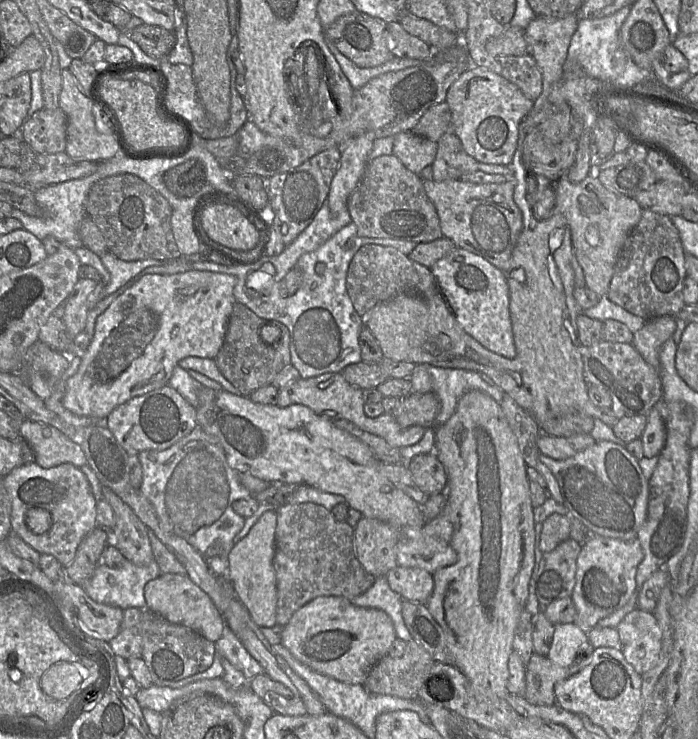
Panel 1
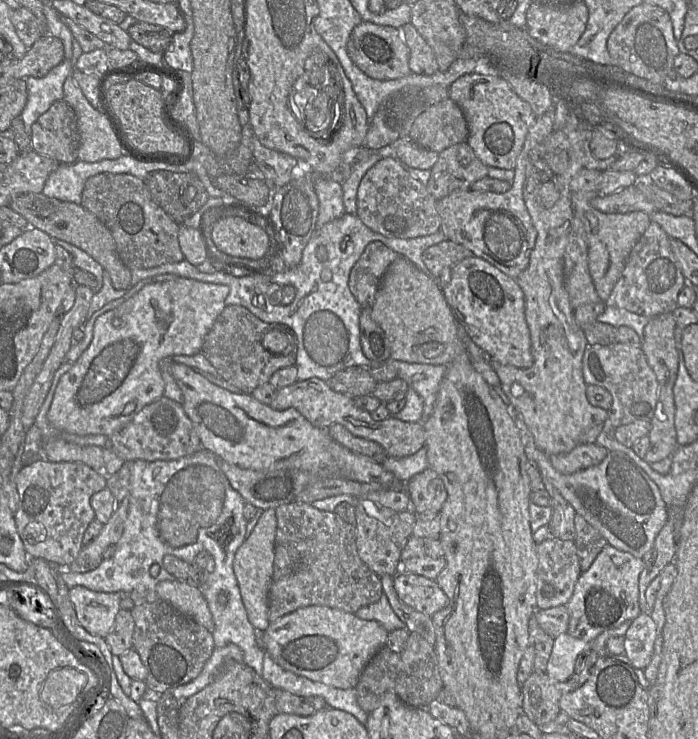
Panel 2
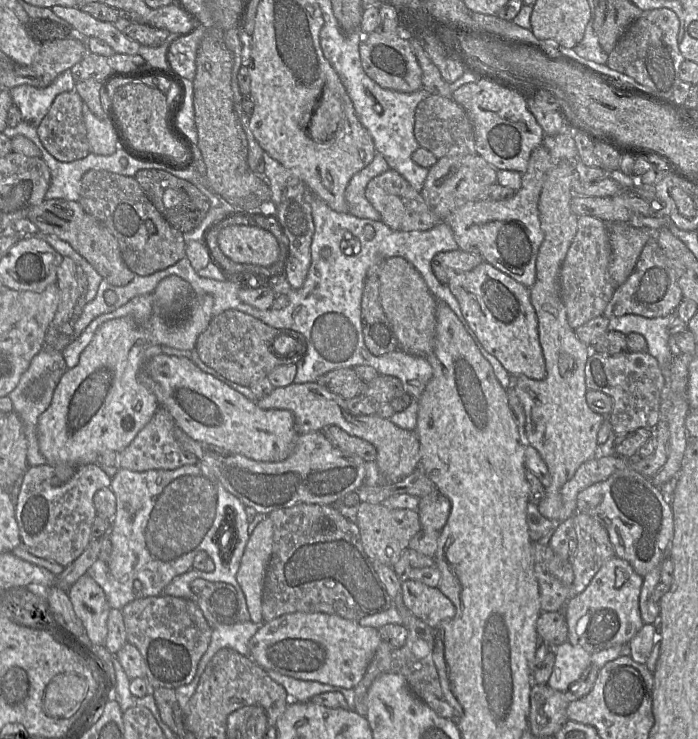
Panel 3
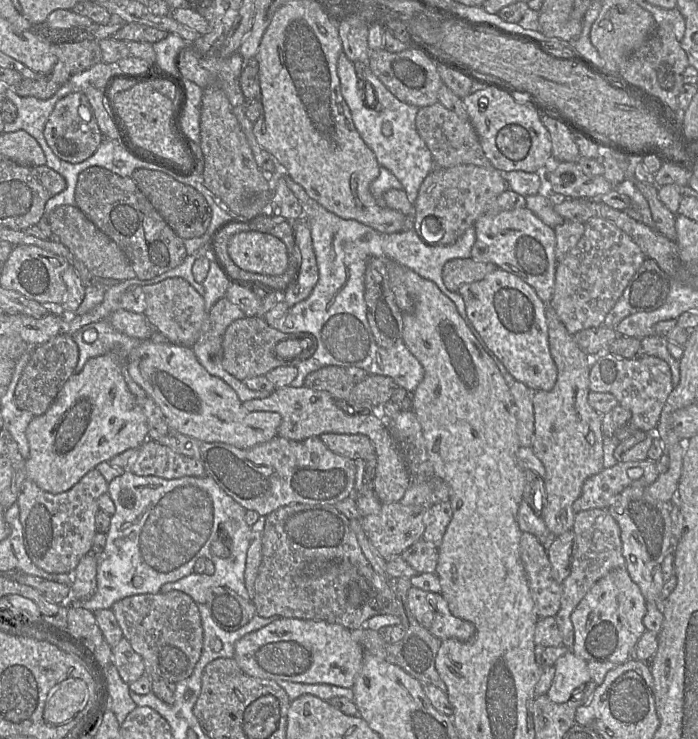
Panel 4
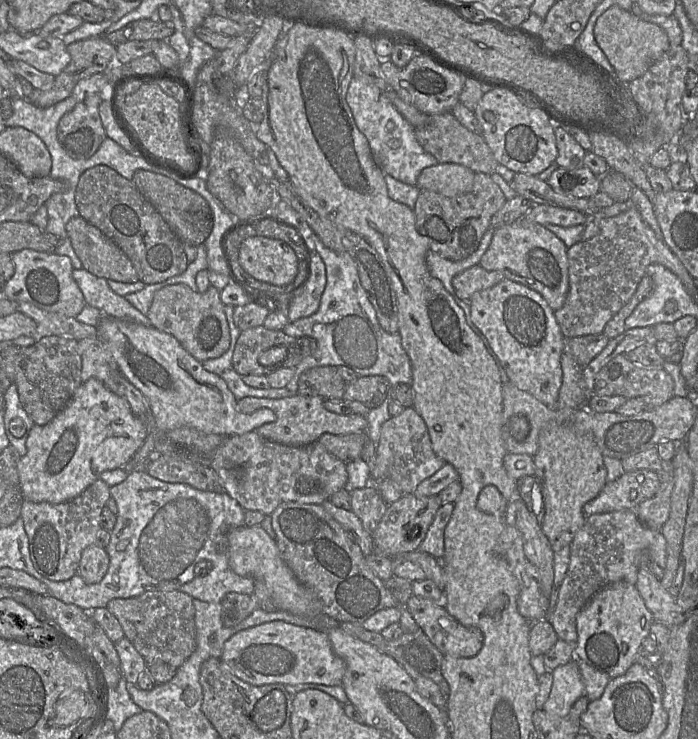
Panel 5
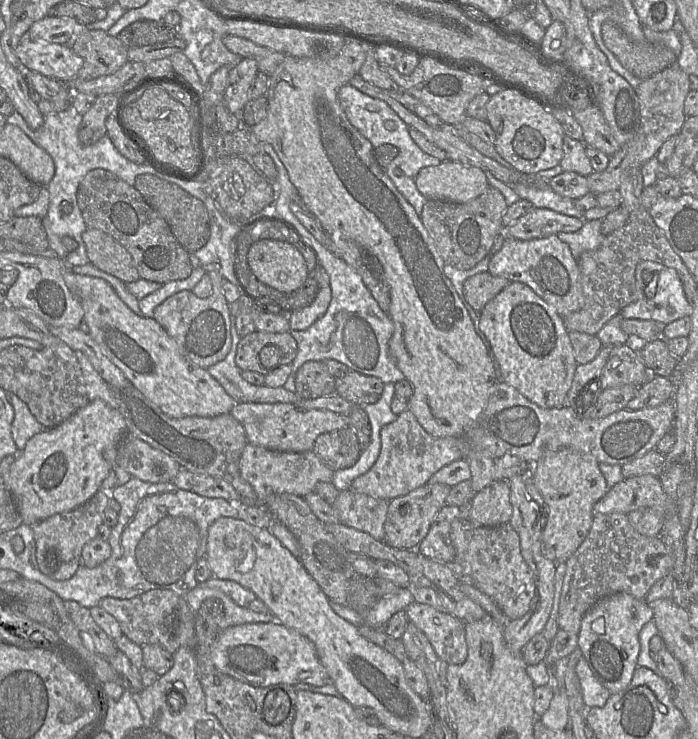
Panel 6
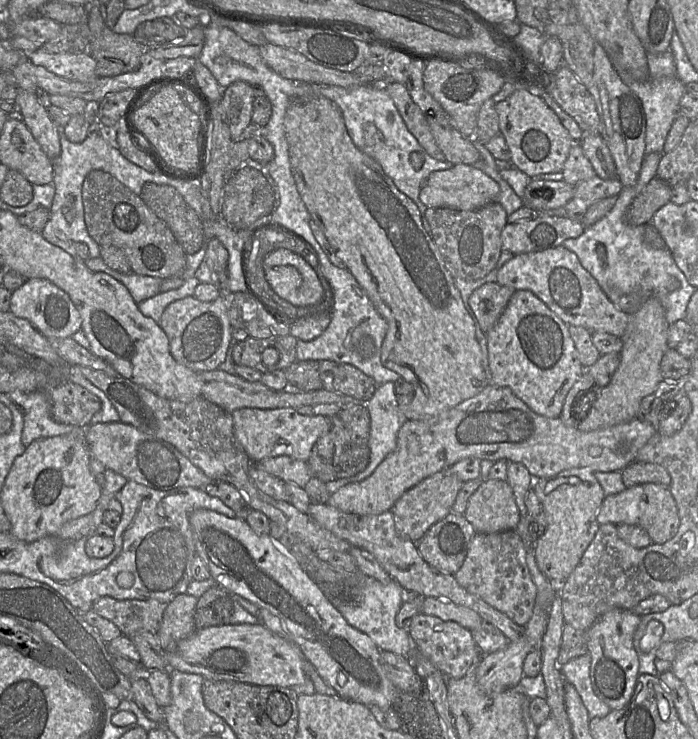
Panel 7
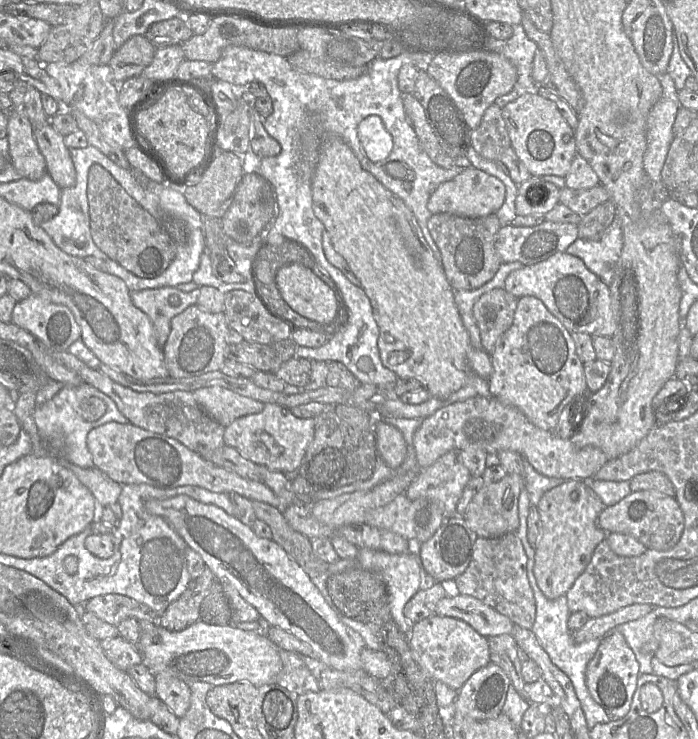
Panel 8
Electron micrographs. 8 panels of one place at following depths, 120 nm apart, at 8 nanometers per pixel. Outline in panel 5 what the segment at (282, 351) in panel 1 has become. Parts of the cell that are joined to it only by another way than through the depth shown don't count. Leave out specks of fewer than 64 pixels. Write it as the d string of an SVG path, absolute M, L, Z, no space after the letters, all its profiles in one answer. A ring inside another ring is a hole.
M260 325L240 332L232 356L232 366L241 376L267 376L277 370L278 364L289 361L295 350L300 355L300 343L294 337L286 335L283 330L269 330ZM273 346L286 347L286 359L272 366L260 365L260 353Z

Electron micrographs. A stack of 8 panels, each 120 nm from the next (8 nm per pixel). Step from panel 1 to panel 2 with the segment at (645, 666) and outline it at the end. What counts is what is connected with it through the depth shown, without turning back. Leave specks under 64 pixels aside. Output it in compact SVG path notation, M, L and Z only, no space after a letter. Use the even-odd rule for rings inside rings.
M641 612L624 635L624 651L631 664L644 670L651 662L657 637L657 625L650 614Z

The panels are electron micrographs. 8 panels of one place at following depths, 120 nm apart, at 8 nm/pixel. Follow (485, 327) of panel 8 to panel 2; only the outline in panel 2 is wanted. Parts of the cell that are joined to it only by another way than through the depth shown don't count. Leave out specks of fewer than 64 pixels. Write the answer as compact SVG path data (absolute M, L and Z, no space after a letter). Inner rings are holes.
M444 240L427 248L422 253L422 260L432 276L438 278L444 269L449 269L470 256L473 254L460 244Z

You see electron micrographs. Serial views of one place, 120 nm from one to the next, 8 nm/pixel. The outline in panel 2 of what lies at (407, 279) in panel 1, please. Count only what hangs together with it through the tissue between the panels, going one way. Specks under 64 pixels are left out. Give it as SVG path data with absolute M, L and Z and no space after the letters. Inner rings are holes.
M379 241L365 247L348 279L349 289L362 309L373 306L387 268L399 256Z

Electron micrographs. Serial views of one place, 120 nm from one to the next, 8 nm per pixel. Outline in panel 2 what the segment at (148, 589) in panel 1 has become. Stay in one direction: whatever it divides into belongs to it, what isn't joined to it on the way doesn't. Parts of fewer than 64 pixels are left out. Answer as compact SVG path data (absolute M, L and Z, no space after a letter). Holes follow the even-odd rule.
M178 579L164 580L157 584L156 592L160 600L166 601L180 613L213 632L213 616L198 586Z

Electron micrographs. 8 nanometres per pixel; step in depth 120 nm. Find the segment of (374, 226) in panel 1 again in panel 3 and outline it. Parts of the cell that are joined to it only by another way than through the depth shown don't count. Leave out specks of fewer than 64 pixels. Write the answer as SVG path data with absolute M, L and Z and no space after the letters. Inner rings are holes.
M390 168L368 182L365 197L380 214L380 221L393 230L426 231L439 222L421 193L416 191L398 172Z

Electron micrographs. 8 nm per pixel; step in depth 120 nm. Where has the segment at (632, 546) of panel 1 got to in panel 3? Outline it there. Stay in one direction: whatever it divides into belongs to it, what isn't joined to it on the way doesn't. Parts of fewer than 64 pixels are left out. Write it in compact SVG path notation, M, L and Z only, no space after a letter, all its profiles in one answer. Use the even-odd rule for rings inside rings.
M616 555L611 557L602 565L586 589L566 602L564 614L568 641L589 654L628 644L645 624L639 610L642 583L643 577L626 560Z

